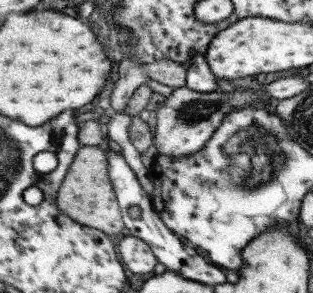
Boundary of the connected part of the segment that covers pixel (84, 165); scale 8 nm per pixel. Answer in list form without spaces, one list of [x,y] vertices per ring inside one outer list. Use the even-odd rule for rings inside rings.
[[[82,146],[78,149],[77,155],[70,165],[68,173],[64,176],[58,196],[56,196],[56,205],[60,212],[68,215],[72,221],[80,223],[86,227],[104,231],[112,237],[124,231],[124,221],[122,221],[122,211],[116,199],[114,187],[109,178],[108,158],[104,147]]]

